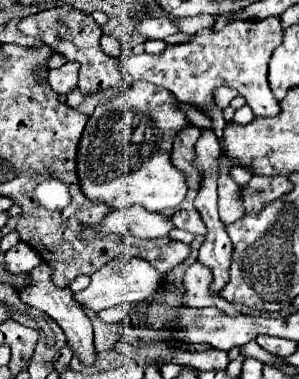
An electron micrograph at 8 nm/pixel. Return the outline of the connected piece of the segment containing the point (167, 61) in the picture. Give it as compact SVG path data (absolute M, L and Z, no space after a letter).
M279 18L237 20L233 24L227 24L219 32L213 28L199 30L191 44L167 46L167 50L159 56L133 54L125 62L125 70L135 80L147 80L167 88L183 104L197 102L209 106L209 92L219 86L229 86L247 98L247 104L251 106L255 116L277 116L281 112L281 106L267 82L267 62L281 38L283 28L279 24Z

